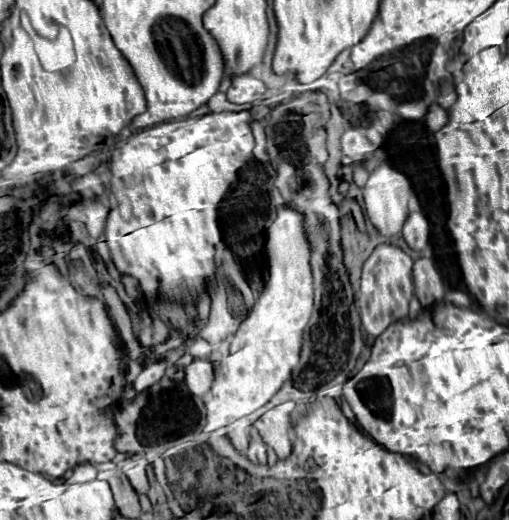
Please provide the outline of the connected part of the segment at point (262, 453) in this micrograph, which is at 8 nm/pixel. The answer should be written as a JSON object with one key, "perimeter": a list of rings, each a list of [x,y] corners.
{"perimeter":[[[258,438],[252,440],[252,446],[248,450],[248,458],[252,462],[266,462],[266,446],[262,444],[262,440],[258,440]]]}

